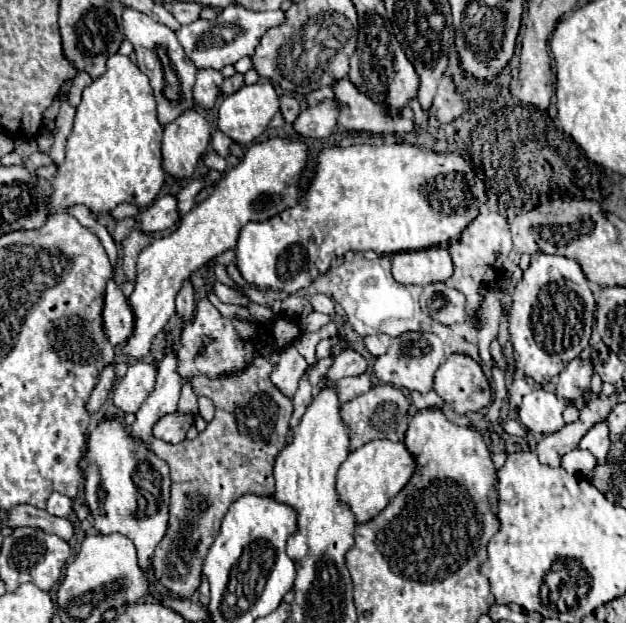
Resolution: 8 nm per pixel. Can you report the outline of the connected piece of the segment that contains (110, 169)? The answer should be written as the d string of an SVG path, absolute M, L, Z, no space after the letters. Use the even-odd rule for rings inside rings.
M113 54L107 60L107 72L83 90L65 164L51 180L51 208L83 204L97 214L113 210L121 202L143 208L155 200L165 182L165 170L161 160L163 126L157 120L157 102L151 92L149 78L129 56Z

